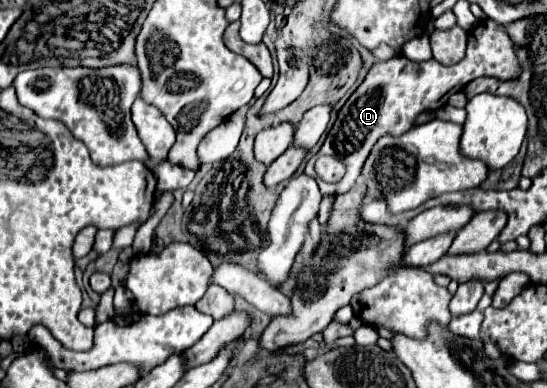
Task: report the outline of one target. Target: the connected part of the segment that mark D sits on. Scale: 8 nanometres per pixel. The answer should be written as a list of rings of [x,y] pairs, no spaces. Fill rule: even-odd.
[[[491,19],[477,23],[477,27],[469,31],[467,53],[455,65],[441,65],[435,59],[415,63],[415,61],[409,61],[405,55],[395,55],[387,61],[379,61],[367,71],[363,83],[351,93],[351,97],[339,109],[333,129],[327,133],[327,139],[321,145],[321,151],[313,159],[309,159],[305,173],[309,177],[315,177],[323,195],[345,193],[355,185],[363,163],[379,137],[401,135],[403,131],[407,131],[413,125],[413,119],[417,119],[419,113],[435,111],[435,109],[443,107],[447,103],[447,95],[461,91],[469,81],[477,79],[477,77],[513,79],[517,75],[519,75],[519,63],[517,63],[517,57],[513,51],[513,41]],[[321,155],[331,155],[345,165],[347,171],[341,181],[325,183],[323,179],[319,179],[313,165],[315,165],[315,159]]]

